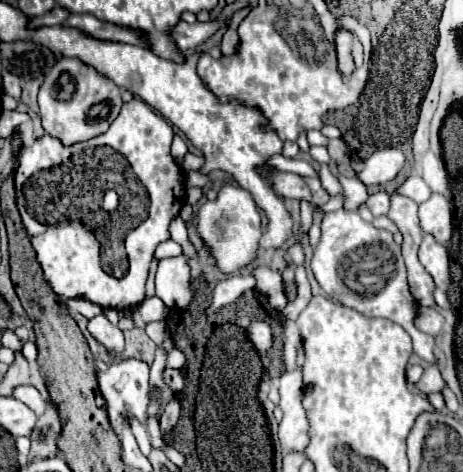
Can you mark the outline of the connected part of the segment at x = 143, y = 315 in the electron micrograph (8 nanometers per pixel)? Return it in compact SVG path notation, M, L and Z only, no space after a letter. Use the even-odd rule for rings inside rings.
M152 296L152 298L144 300L144 302L138 306L138 310L134 310L134 314L130 314L130 318L132 318L132 322L134 322L136 328L144 328L144 326L150 324L150 322L162 320L164 308L166 308L164 302L162 302L160 298L156 298L156 296Z

